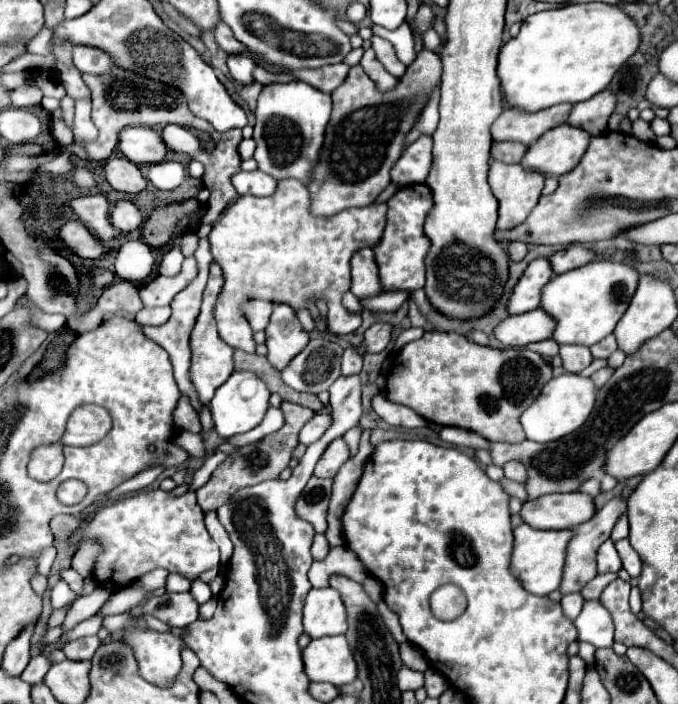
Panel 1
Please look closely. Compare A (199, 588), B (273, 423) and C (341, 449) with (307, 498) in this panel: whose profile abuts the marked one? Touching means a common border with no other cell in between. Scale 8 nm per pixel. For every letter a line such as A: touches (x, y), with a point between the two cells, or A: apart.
A: apart
B: apart
C: touches (322, 477)

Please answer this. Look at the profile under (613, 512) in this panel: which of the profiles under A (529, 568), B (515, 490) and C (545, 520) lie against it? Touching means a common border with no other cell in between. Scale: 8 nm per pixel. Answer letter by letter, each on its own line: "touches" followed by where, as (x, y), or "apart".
A: touches (564, 559)
B: apart
C: touches (586, 520)

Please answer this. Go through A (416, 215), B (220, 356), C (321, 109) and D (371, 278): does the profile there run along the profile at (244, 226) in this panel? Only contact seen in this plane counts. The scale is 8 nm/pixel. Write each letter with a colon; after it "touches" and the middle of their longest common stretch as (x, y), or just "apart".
A: touches (383, 228)
B: touches (214, 305)
C: touches (293, 179)
D: touches (350, 264)

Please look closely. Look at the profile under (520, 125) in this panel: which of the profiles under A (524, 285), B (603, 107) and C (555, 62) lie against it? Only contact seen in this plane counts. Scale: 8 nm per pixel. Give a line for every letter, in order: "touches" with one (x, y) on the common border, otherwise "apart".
A: apart
B: touches (568, 114)
C: touches (538, 110)

